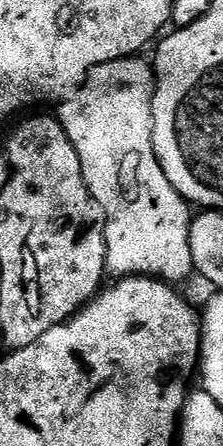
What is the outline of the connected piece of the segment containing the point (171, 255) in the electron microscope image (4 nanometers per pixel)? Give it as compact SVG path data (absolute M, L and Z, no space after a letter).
M143 56L118 58L88 71L86 81L70 99L71 106L60 105L57 117L73 148L77 148L87 191L95 197L97 204L101 204L107 217L106 273L115 274L116 279L146 276L168 284L180 284L195 270L191 255L193 210L187 199L177 192L177 188L169 184L155 155L151 103L154 95L153 70L148 59L146 62Z

